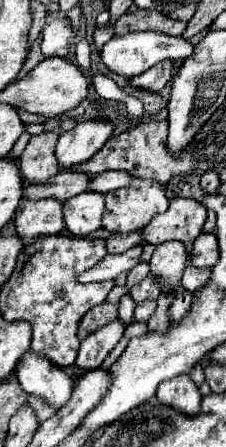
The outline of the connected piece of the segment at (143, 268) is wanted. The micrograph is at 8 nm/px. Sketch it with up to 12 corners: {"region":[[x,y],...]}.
{"region":[[139,263],[129,271],[127,287],[143,281],[149,263]]}

